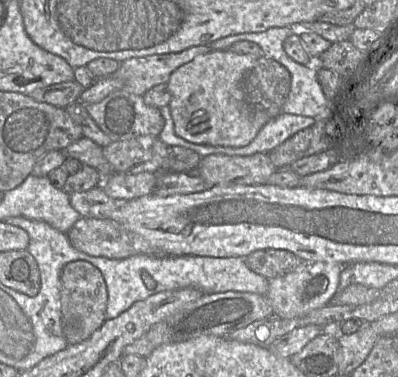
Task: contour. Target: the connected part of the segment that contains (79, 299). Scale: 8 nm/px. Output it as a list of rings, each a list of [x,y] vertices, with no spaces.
[[[77,260],[67,263],[60,276],[61,324],[68,345],[88,339],[105,322],[107,287],[102,273],[91,263]]]

